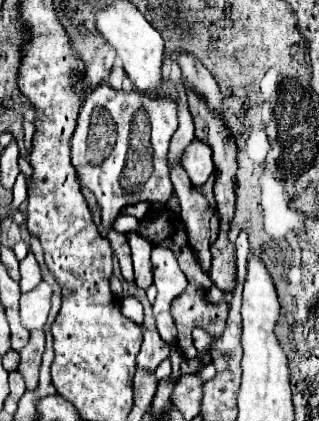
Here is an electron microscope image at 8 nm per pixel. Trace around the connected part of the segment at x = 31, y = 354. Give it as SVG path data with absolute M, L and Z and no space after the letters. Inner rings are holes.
M42 330L30 332L30 342L22 350L18 350L18 354L20 354L18 372L24 376L28 390L34 390L38 386L42 352L44 352L44 332Z

